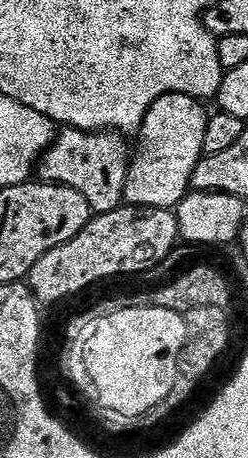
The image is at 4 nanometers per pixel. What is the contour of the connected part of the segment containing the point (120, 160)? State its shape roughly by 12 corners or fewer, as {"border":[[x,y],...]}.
{"border":[[65,128],[39,178],[75,188],[94,215],[125,202],[131,146]]}

